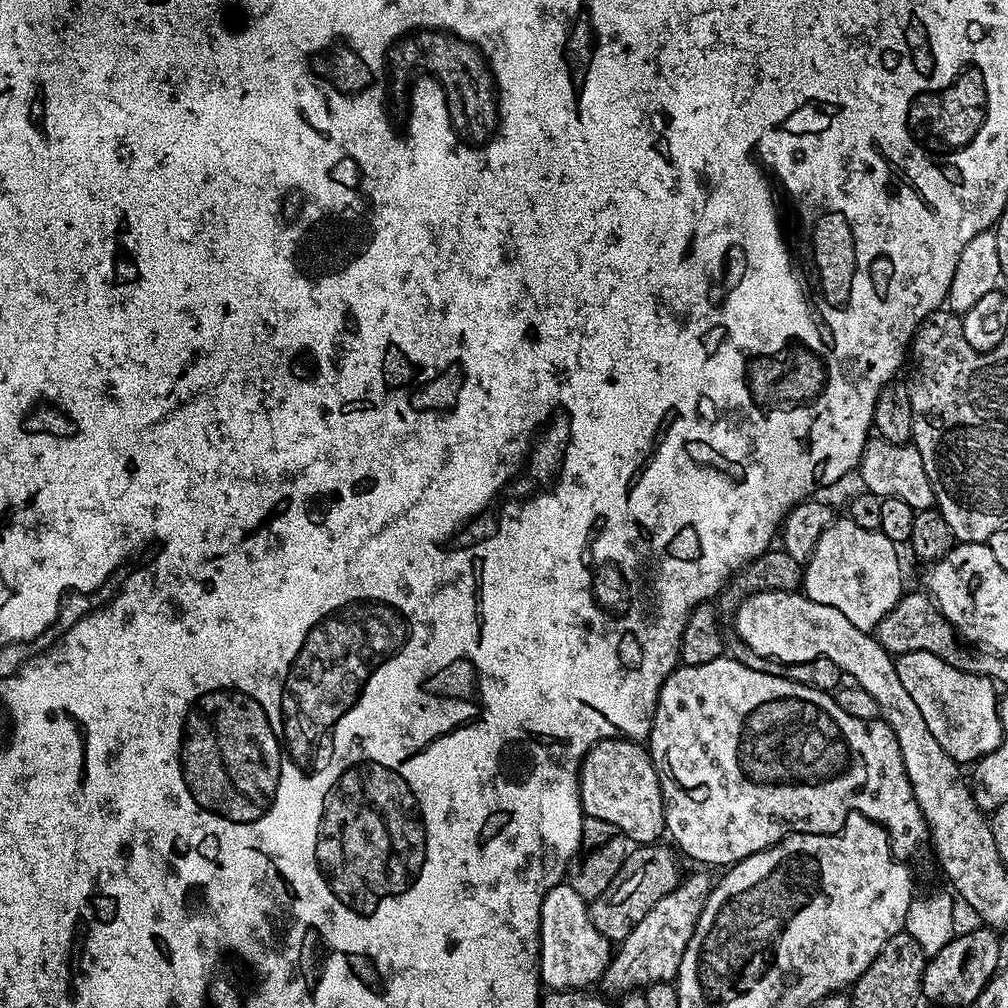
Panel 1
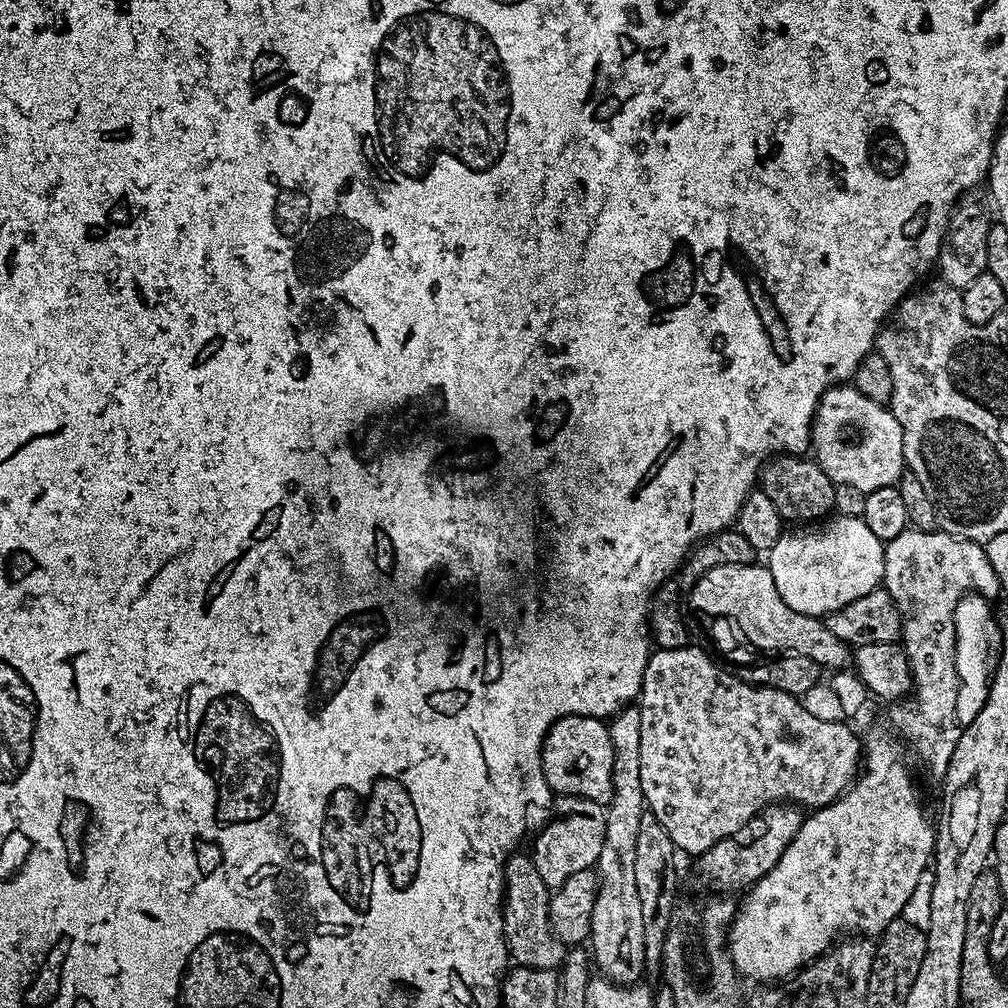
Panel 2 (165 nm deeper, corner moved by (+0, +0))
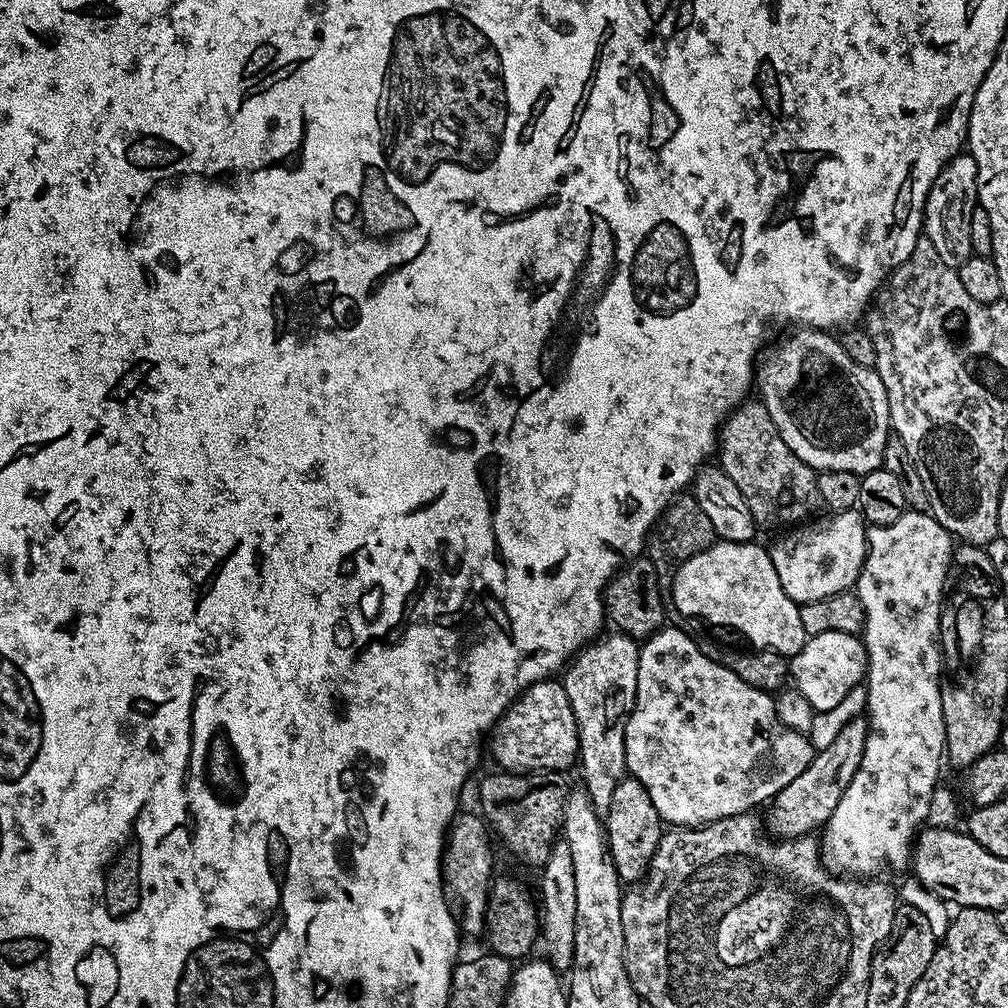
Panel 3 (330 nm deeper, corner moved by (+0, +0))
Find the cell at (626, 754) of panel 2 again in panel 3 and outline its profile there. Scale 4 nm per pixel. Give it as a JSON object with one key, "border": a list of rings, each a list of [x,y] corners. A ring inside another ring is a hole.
{"border":[[[619,630],[613,631],[611,634],[613,636],[607,636],[607,634],[601,635],[599,638],[593,640],[592,643],[584,645],[584,647],[572,657],[570,663],[562,672],[562,683],[566,690],[566,698],[570,698],[570,706],[574,710],[574,718],[578,726],[578,736],[580,738],[578,769],[580,768],[580,774],[584,778],[582,784],[583,787],[587,788],[588,796],[592,799],[592,804],[596,807],[597,812],[601,814],[607,813],[610,800],[614,798],[614,786],[618,786],[618,782],[624,779],[628,771],[628,767],[626,766],[626,722],[628,716],[632,713],[632,707],[636,701],[636,691],[638,690],[638,658],[640,657],[640,644],[633,640],[631,636],[626,636]]]}

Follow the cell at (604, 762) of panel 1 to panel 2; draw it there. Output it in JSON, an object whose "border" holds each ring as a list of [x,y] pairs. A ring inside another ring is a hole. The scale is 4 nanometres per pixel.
{"border":[[[563,716],[555,720],[544,739],[540,761],[546,782],[560,796],[580,796],[581,801],[607,805],[612,798],[614,748],[608,725],[599,716]]]}

